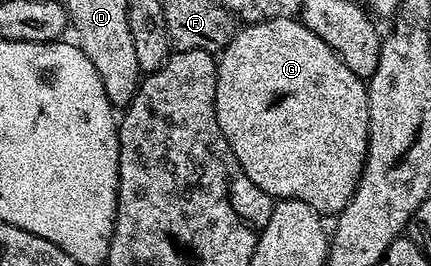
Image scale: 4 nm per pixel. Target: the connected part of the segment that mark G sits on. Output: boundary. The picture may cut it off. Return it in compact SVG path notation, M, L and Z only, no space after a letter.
M274 18L264 22L253 22L236 29L235 35L229 40L229 44L221 51L217 58L217 96L215 97L215 111L217 112L217 124L221 124L221 132L225 140L229 140L229 148L233 148L233 156L241 164L245 176L261 188L272 200L282 200L284 198L296 198L309 208L313 208L320 216L338 215L344 210L347 202L353 196L357 188L359 178L363 175L363 165L367 159L367 137L369 136L369 96L367 95L367 82L358 78L309 28L305 28L302 21L295 18Z

